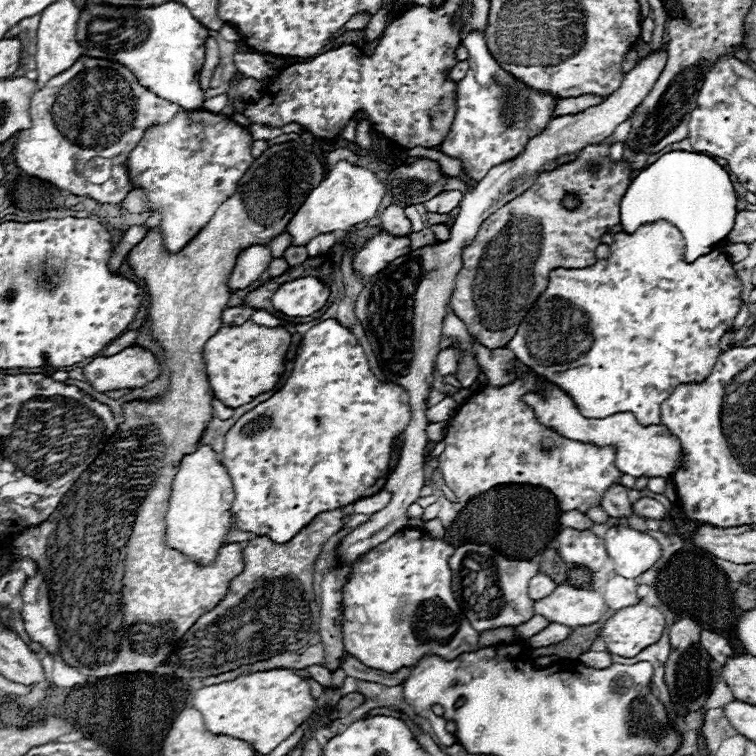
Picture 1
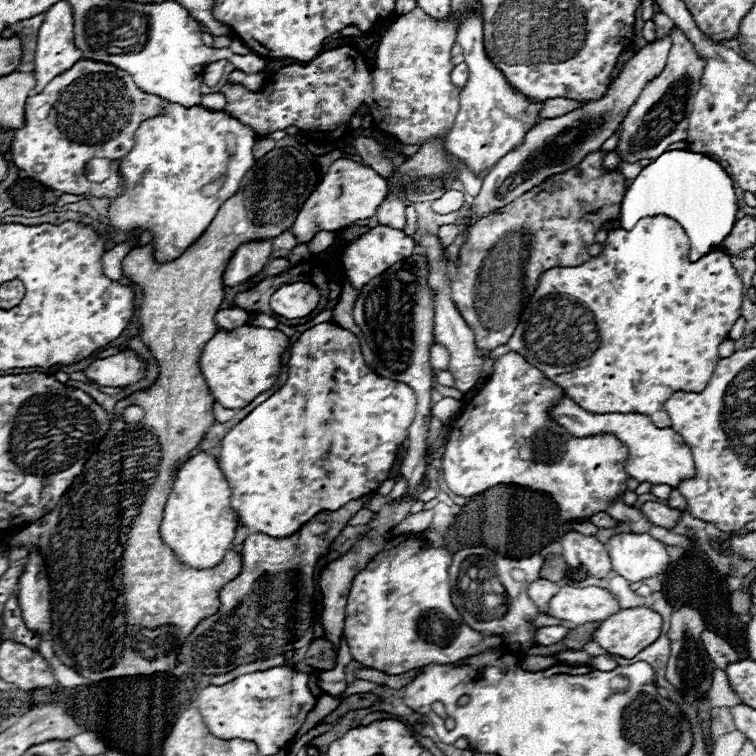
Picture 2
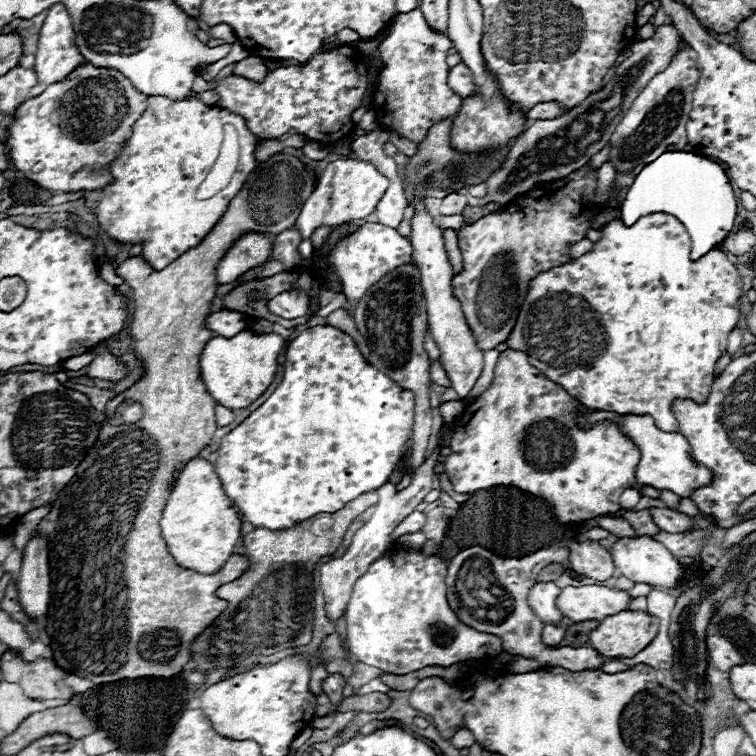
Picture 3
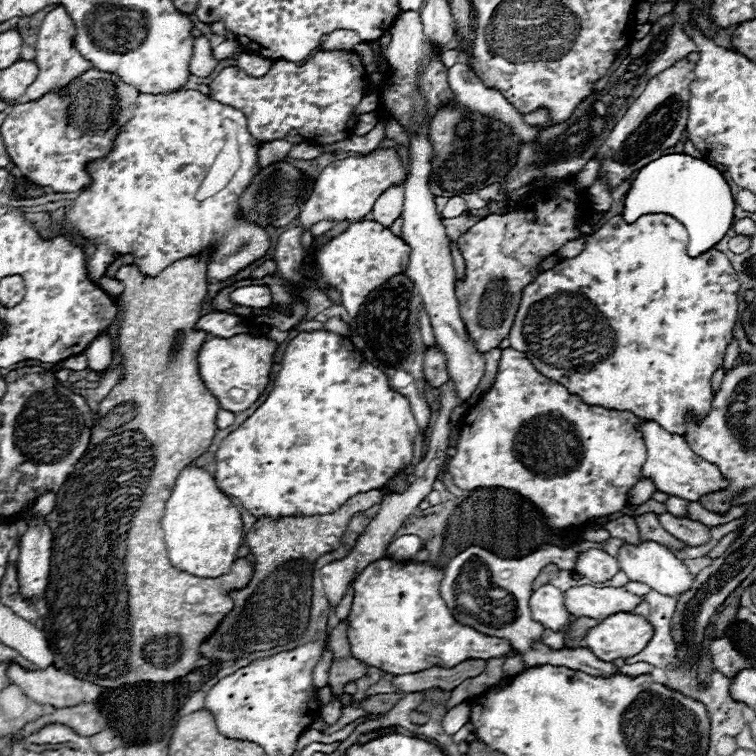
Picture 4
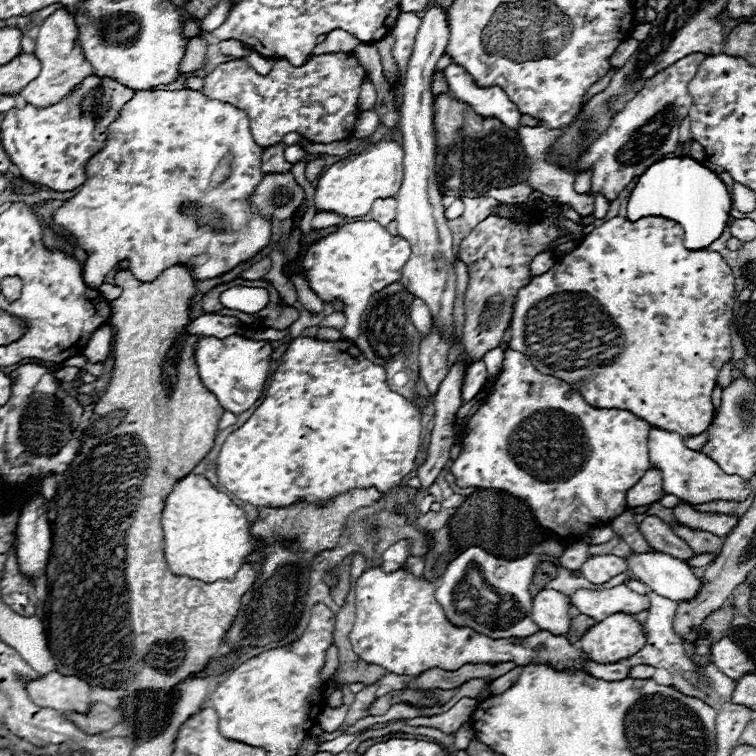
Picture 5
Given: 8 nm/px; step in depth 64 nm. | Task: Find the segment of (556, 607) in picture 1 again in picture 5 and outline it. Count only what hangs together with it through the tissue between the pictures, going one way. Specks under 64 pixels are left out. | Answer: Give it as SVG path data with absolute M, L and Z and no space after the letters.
M624 584L602 592L576 590L570 596L570 602L580 610L580 614L590 614L590 618L598 622L602 622L604 618L616 612L636 616L638 612L650 608L650 598L646 594L638 594Z

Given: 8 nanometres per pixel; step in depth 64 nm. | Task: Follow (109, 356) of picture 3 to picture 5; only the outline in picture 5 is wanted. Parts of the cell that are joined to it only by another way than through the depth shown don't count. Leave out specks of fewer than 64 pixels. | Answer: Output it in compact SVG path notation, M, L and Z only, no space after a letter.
M108 324L100 326L92 336L90 342L86 344L86 348L82 350L82 354L90 360L90 362L104 362L108 358L110 352L110 344L112 344L112 328Z

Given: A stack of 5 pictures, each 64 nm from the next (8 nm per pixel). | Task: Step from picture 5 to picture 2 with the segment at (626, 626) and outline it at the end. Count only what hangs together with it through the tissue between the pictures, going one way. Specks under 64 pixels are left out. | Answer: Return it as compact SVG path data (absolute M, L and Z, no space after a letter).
M646 606L628 608L602 620L592 640L598 642L598 646L608 654L634 658L640 650L650 646L660 636L660 628L662 616L654 610Z

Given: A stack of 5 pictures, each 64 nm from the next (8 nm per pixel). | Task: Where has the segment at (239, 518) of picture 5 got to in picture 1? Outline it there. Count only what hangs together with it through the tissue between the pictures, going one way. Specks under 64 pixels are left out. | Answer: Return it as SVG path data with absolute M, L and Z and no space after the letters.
M200 446L196 452L188 454L182 458L174 484L172 484L172 494L168 502L168 512L166 512L166 542L170 548L182 552L184 556L192 558L200 566L208 566L218 558L218 550L226 544L226 536L232 528L232 502L234 502L234 488L232 480L226 472L226 468L220 464L218 454L210 446Z

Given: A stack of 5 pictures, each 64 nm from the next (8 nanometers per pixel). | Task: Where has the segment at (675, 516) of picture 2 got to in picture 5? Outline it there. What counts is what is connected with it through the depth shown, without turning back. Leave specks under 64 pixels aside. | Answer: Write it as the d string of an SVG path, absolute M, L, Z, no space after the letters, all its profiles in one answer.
M678 526L672 528L682 540L686 540L686 544L696 552L696 554L720 554L722 550L722 538L710 534L710 532L696 532L688 526Z

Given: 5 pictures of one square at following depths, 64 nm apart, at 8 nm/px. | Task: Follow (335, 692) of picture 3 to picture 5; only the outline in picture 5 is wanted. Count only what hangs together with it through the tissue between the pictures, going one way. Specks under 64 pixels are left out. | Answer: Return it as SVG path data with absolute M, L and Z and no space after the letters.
M340 706L340 708L336 708L336 710L324 708L317 717L317 721L320 722L320 726L322 730L324 730L322 734L338 730L340 724L344 722L344 718L346 718L346 712L348 712L348 706Z

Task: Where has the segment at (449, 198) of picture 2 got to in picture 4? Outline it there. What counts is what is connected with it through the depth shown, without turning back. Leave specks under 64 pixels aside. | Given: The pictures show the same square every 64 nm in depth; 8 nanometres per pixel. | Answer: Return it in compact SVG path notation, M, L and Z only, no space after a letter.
M452 196L452 198L448 200L448 204L444 206L444 210L442 210L442 218L456 218L456 216L462 216L464 212L466 212L466 202L464 202L464 198Z

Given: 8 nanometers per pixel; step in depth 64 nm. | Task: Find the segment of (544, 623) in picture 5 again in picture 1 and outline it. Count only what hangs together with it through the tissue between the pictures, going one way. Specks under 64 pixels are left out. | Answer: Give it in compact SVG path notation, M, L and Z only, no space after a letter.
M536 574L532 580L530 580L530 586L528 586L528 594L532 600L542 600L546 596L550 596L554 592L556 584L546 576L546 574Z

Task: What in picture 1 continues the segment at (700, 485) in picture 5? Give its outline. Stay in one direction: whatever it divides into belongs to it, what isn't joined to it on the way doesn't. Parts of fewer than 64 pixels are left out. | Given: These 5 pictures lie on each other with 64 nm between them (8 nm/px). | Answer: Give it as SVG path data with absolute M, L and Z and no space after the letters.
M548 384L548 392L546 392L544 400L538 394L526 394L526 402L530 402L530 406L534 406L538 420L542 424L554 426L554 430L558 430L562 436L566 436L570 440L594 442L596 446L616 444L616 462L614 464L624 474L630 474L634 478L660 476L666 482L672 482L678 472L682 446L680 446L680 440L676 436L672 436L670 430L664 426L644 426L630 412L620 412L620 414L612 414L606 418L586 418L580 414L580 410L570 400L570 396L554 384Z

